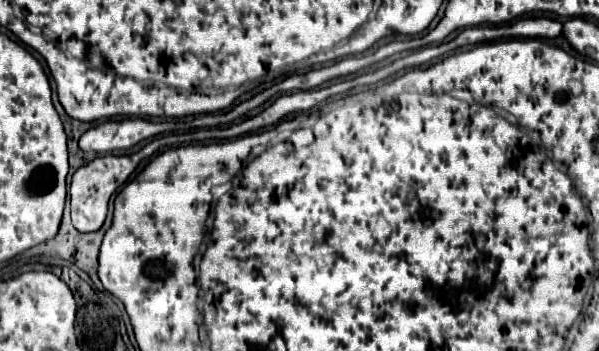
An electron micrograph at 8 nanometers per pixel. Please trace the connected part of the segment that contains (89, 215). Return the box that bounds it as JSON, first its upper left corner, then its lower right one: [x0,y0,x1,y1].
[69,138,159,232]

